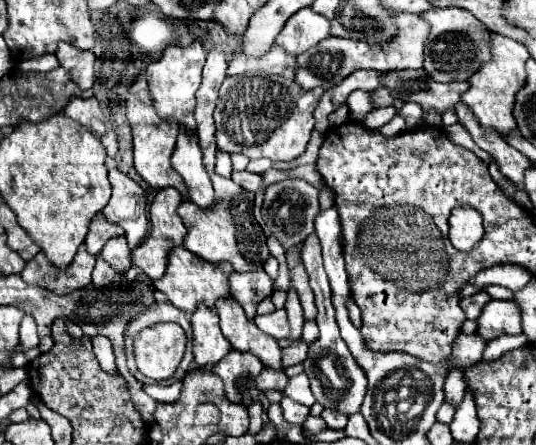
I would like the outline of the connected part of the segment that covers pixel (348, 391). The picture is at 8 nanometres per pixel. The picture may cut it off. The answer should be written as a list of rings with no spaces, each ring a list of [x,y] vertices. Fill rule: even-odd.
[[[311,233],[305,243],[303,243],[303,251],[301,251],[301,259],[305,263],[305,269],[309,273],[309,283],[311,289],[317,297],[317,325],[321,331],[321,337],[309,345],[309,355],[303,361],[305,365],[305,373],[311,381],[311,391],[315,395],[315,399],[329,407],[329,409],[337,409],[343,411],[347,415],[353,415],[361,409],[363,397],[367,393],[367,377],[363,373],[363,369],[357,365],[357,361],[351,357],[351,351],[347,349],[345,341],[339,335],[339,327],[335,321],[335,307],[331,303],[331,287],[327,281],[327,273],[323,269],[323,257],[321,257],[321,243],[319,237],[315,237],[315,233]]]

